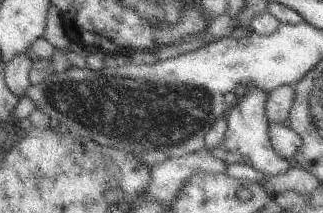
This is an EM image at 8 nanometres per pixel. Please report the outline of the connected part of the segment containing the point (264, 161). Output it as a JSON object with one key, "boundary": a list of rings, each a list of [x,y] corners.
{"boundary":[[[247,87],[249,93],[244,98],[240,98],[232,109],[227,109],[226,133],[223,142],[215,147],[210,153],[226,165],[249,164],[257,170],[261,170],[265,175],[282,175],[291,167],[292,161],[284,159],[278,155],[273,148],[268,133],[269,120],[265,112],[267,93]]]}

